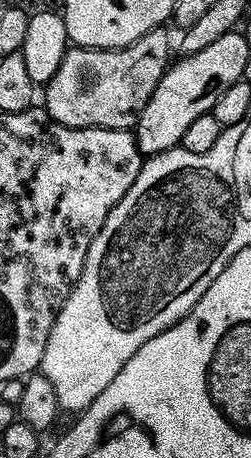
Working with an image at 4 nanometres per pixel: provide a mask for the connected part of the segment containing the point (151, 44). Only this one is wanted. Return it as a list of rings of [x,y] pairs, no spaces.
[[[163,25],[154,27],[128,47],[68,46],[61,65],[57,65],[57,73],[53,73],[41,91],[41,103],[47,114],[66,127],[104,127],[118,131],[134,128],[172,58],[173,39],[171,43],[167,29]]]

